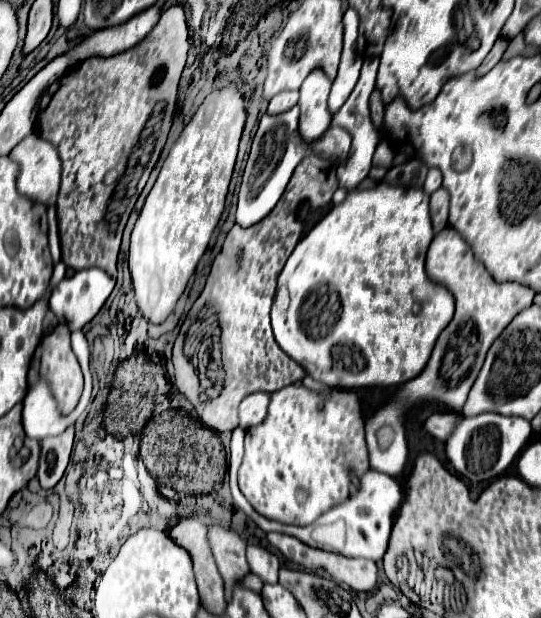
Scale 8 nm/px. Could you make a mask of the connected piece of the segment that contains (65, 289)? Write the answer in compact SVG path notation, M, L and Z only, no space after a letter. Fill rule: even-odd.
M86 268L86 270L80 270L76 272L74 276L70 278L64 278L58 288L52 292L52 312L62 320L66 322L72 332L74 330L80 330L84 328L96 314L98 310L104 306L106 298L110 296L110 292L114 290L114 280L100 268Z

